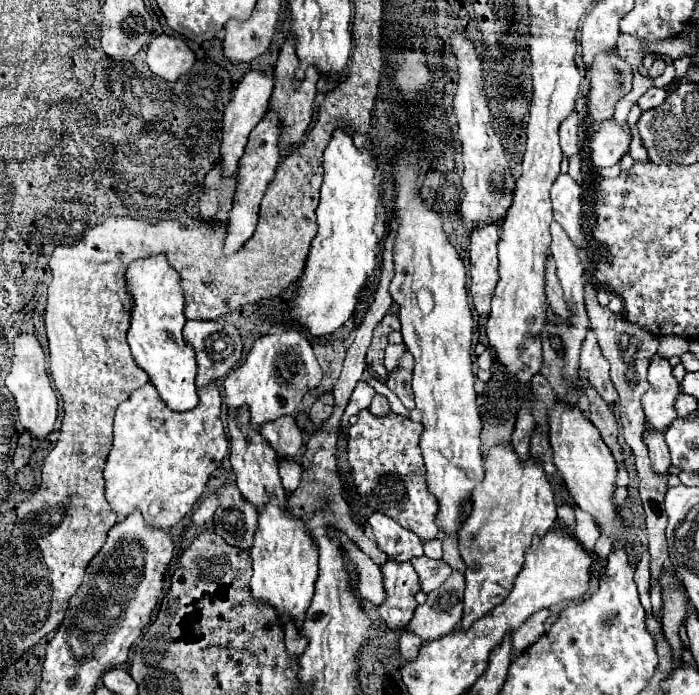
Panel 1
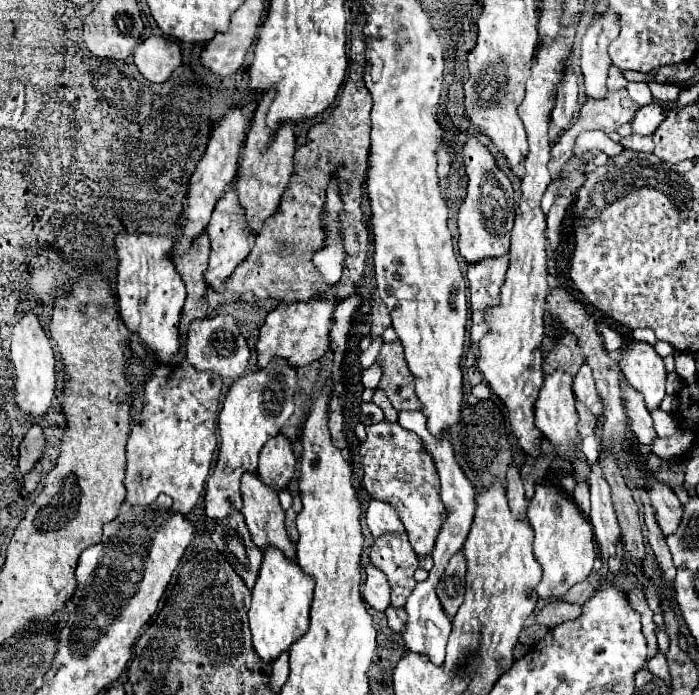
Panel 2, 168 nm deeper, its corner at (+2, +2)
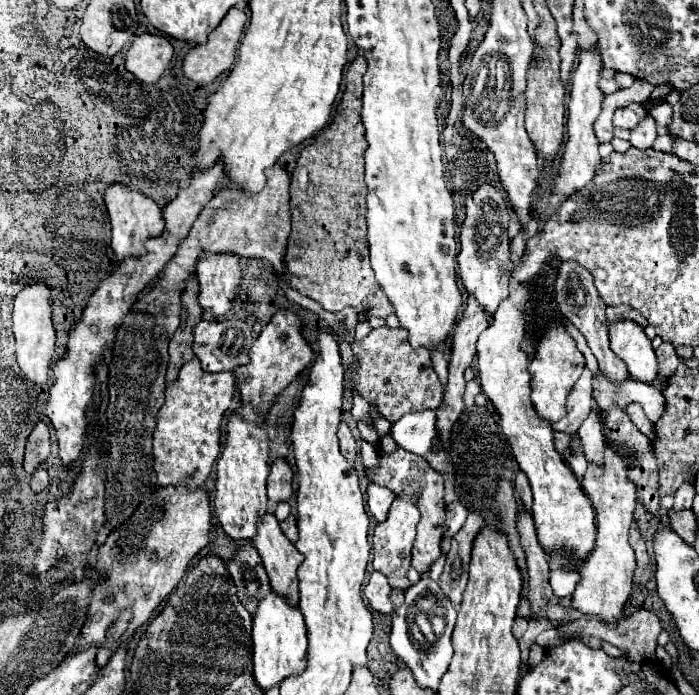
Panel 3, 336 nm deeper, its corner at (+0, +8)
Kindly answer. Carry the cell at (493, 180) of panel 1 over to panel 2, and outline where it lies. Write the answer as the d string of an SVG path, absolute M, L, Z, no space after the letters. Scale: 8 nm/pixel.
M469 136L463 146L463 162L467 170L467 198L459 206L457 212L457 226L459 226L459 254L467 262L477 262L489 256L503 256L509 252L509 232L513 228L515 218L515 192L511 178L503 172L495 156L489 152L487 146L479 142L477 136Z

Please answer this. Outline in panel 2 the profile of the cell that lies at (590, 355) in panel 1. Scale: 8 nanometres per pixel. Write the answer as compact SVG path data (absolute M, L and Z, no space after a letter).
M583 364L575 376L575 382L573 382L573 392L575 396L585 402L589 406L589 410L595 414L595 416L601 416L603 414L603 408L605 408L605 402L601 402L601 396L597 394L597 386L595 386L595 378L593 378L593 370L589 368L589 364Z

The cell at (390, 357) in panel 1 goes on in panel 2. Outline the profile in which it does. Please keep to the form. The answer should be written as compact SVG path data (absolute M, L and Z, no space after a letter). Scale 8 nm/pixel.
M375 362L369 370L365 370L365 372L363 372L361 382L363 382L363 386L365 386L365 388L377 388L379 378L381 378L381 366Z

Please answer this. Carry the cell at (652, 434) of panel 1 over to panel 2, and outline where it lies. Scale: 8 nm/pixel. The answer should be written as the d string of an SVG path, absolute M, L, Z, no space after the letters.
M621 382L621 390L623 390L623 402L627 408L631 430L635 434L637 442L641 446L649 448L653 444L653 440L657 438L657 432L653 430L653 420L651 420L647 406L645 406L645 400L641 398L641 394L635 388L625 386L623 382Z

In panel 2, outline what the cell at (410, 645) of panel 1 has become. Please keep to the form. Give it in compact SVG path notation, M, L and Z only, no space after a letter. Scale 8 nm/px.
M389 606L389 608L385 610L385 614L387 614L387 620L389 620L389 628L391 628L393 632L397 632L397 634L403 634L403 632L405 632L405 620L407 620L405 610L403 610L403 608L393 608L393 606Z

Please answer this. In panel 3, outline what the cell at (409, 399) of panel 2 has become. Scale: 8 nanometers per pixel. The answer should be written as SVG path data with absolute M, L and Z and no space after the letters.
M373 328L361 342L353 340L351 350L353 362L345 372L345 384L373 404L381 418L393 424L407 412L435 410L441 404L443 386L431 366L431 356L427 348L411 348L405 328Z

